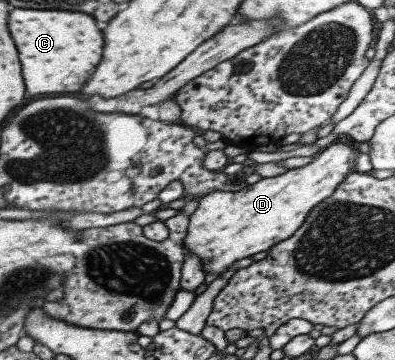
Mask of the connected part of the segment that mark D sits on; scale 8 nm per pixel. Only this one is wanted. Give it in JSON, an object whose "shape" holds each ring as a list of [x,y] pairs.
{"shape":[[[336,140],[322,148],[313,156],[313,160],[310,163],[302,167],[288,169],[276,176],[261,178],[253,184],[240,188],[240,190],[214,190],[210,194],[197,198],[198,205],[188,217],[188,226],[182,239],[183,254],[192,252],[200,260],[204,275],[219,275],[232,262],[252,256],[256,252],[264,252],[277,242],[286,240],[300,227],[312,208],[330,196],[332,191],[338,187],[344,177],[350,172],[353,163],[348,161],[356,154],[355,145],[355,143],[346,144]]]}

